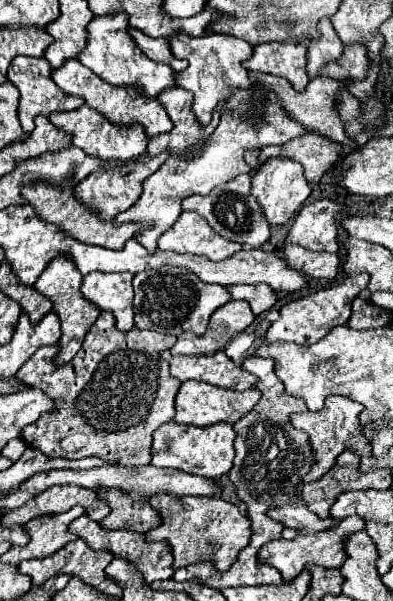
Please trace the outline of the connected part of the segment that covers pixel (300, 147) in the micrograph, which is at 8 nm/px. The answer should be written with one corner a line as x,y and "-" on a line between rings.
306,133
298,139
290,139
284,145
268,145
260,151
260,163
270,157
294,159
304,167
304,177
308,183
318,183
322,175
334,167
334,163
344,157
346,149
318,133

